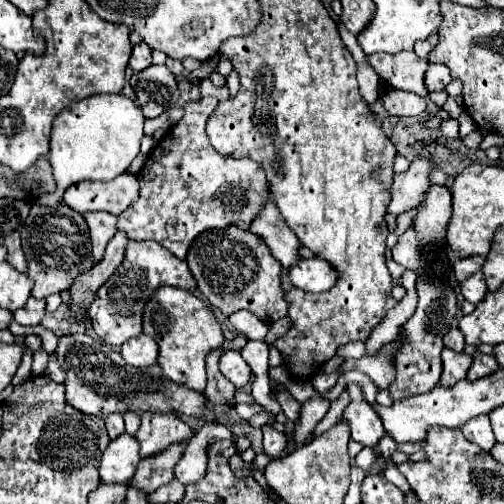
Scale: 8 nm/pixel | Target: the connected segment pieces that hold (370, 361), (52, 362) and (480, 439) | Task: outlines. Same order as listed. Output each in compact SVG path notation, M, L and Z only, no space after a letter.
M401 336L389 344L385 344L377 354L369 356L361 356L359 360L345 360L341 370L350 371L350 370L361 370L365 372L373 384L377 386L377 390L387 390L393 380L395 380L395 364L393 364L393 356L397 354L397 348L401 346Z
M51 354L51 358L49 358L49 366L47 366L47 370L45 370L45 376L49 376L49 378L55 380L55 382L63 382L63 378L65 378L65 374L63 374L63 370L59 368L59 364L57 364L57 360L55 360L53 354Z
M475 416L473 420L465 422L461 426L463 434L467 440L471 440L473 444L477 444L481 450L491 450L495 446L495 436L491 432L491 424L489 424L489 416Z

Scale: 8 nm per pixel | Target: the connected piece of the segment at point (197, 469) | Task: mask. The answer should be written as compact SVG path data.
M209 420L203 424L203 428L191 438L187 450L183 452L181 460L175 466L175 478L181 484L193 484L197 480L201 480L205 476L207 470L207 448L211 444L211 440L215 438L229 438L235 440L235 436L229 432L227 426Z

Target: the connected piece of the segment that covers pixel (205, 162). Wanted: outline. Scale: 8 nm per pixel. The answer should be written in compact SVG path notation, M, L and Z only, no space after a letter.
M213 96L185 104L185 116L147 156L145 168L139 172L139 200L121 212L117 222L117 230L125 232L129 240L155 240L173 256L185 260L189 246L201 232L229 226L249 230L253 216L261 212L261 204L269 196L261 164L221 156L205 134L205 124L217 104Z

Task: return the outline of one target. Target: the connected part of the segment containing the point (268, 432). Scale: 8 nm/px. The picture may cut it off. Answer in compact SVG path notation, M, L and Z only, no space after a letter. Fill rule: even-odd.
M263 426L263 452L271 458L271 460L277 460L283 456L283 450L285 450L285 434L273 430L271 426Z

